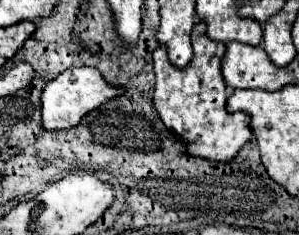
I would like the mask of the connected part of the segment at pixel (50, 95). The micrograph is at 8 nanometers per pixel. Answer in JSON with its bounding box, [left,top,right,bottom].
[41,67,125,131]

